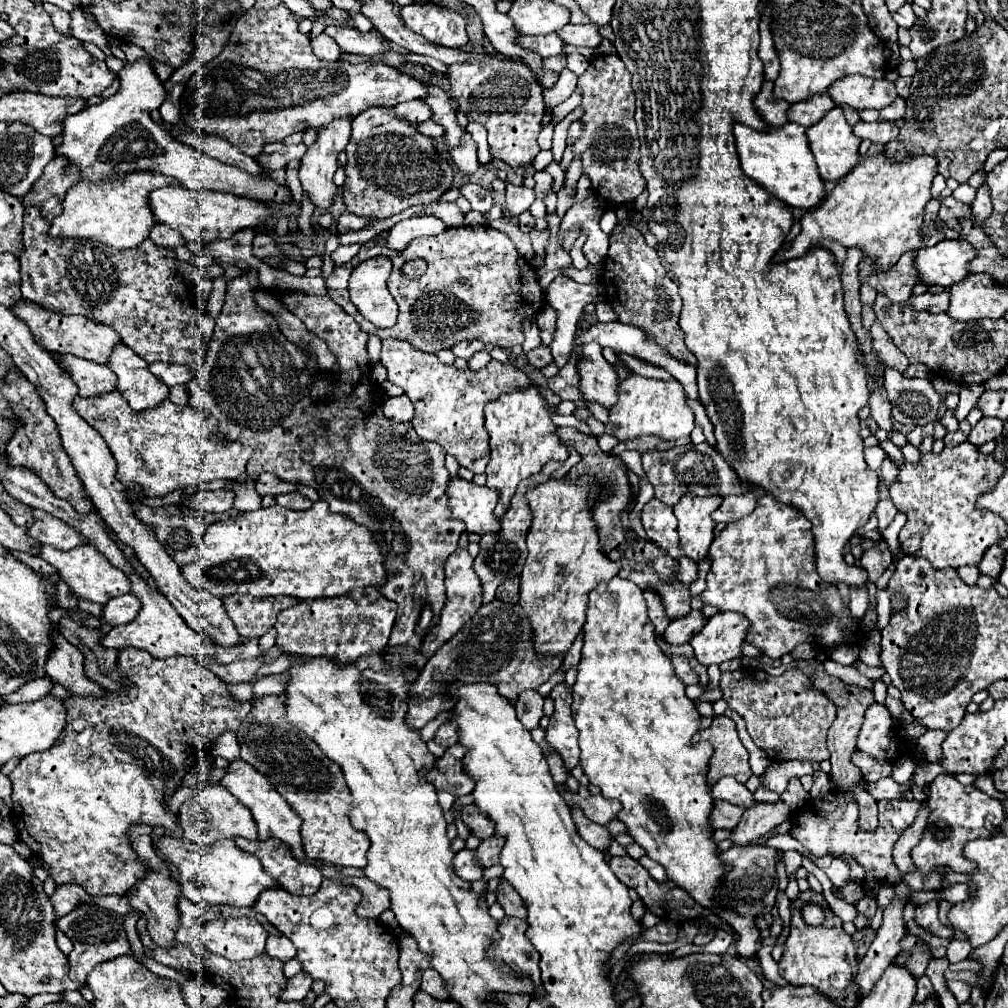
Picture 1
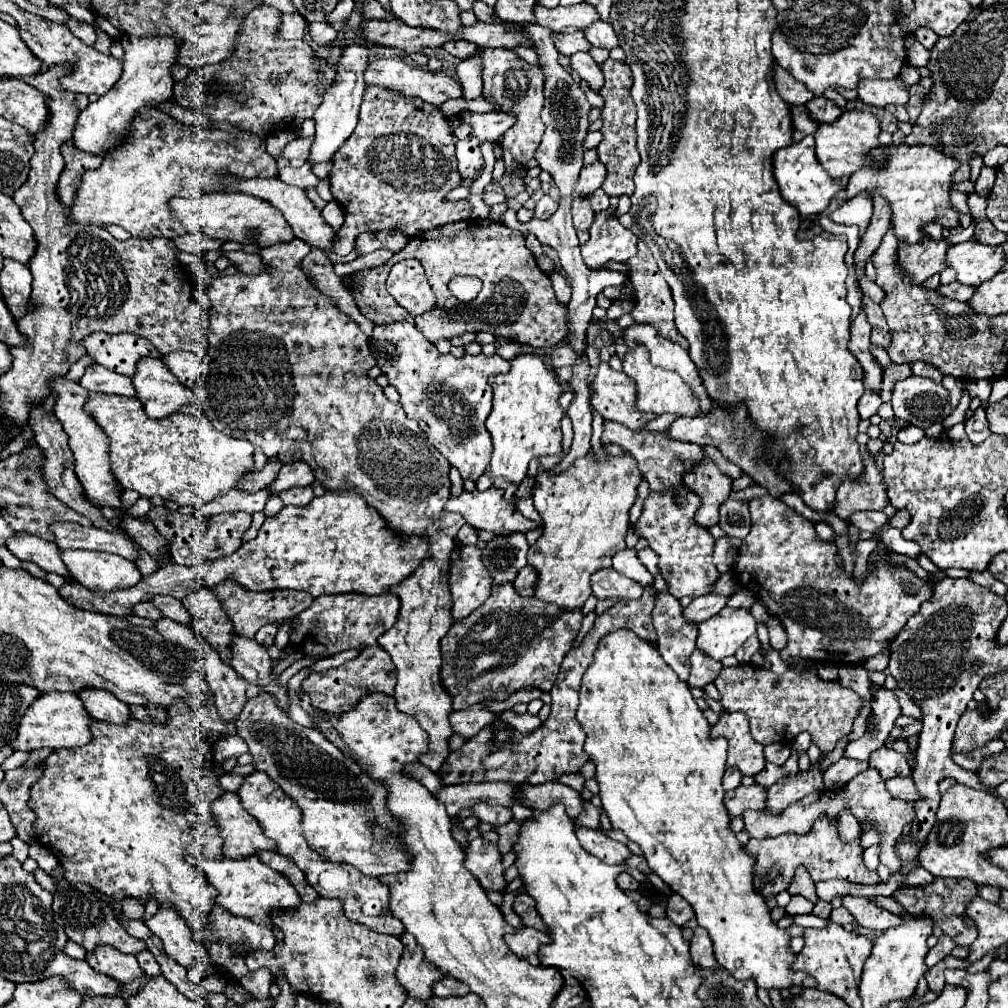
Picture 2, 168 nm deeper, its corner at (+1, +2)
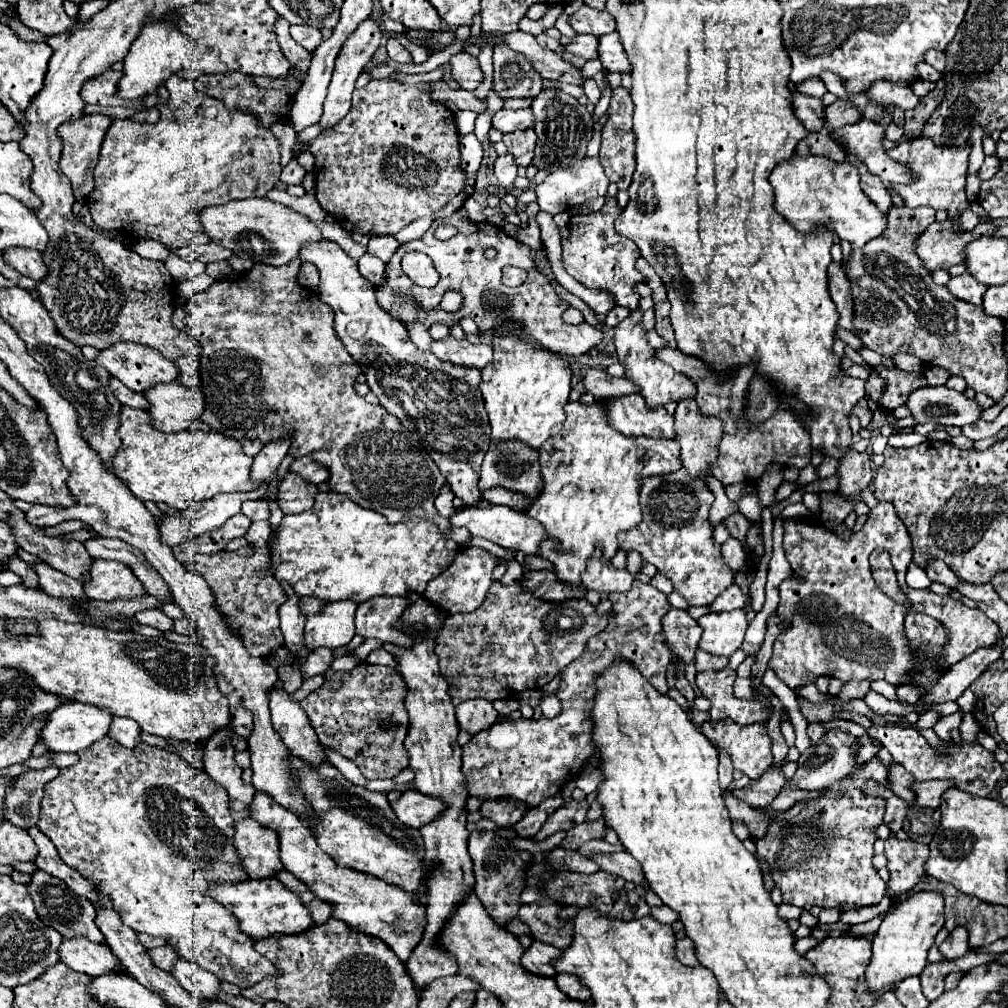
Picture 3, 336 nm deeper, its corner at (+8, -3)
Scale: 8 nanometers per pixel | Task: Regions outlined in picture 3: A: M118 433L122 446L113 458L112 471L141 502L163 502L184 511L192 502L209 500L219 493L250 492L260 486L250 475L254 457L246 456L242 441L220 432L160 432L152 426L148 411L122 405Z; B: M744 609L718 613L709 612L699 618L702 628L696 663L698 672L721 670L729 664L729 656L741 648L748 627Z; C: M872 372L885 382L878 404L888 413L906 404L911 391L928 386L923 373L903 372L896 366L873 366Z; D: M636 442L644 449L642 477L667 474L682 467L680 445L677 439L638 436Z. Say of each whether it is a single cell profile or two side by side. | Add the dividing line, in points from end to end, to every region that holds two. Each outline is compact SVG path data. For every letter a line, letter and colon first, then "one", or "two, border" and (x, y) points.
A: one
B: two, border (698, 649), (714, 653), (717, 656), (728, 657)
C: one
D: one

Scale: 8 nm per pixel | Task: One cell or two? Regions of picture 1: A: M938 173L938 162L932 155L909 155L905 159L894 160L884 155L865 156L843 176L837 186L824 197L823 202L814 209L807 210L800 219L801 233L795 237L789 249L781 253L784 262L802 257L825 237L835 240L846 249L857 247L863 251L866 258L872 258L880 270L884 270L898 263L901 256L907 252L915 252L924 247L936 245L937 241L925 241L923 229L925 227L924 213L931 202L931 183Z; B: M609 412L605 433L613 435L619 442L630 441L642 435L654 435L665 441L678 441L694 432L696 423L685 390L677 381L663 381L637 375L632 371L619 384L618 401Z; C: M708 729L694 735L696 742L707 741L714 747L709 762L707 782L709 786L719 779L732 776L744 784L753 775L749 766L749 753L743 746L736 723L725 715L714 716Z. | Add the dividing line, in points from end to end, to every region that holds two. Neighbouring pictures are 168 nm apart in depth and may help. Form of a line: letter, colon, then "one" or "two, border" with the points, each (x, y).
A: one
B: one
C: one

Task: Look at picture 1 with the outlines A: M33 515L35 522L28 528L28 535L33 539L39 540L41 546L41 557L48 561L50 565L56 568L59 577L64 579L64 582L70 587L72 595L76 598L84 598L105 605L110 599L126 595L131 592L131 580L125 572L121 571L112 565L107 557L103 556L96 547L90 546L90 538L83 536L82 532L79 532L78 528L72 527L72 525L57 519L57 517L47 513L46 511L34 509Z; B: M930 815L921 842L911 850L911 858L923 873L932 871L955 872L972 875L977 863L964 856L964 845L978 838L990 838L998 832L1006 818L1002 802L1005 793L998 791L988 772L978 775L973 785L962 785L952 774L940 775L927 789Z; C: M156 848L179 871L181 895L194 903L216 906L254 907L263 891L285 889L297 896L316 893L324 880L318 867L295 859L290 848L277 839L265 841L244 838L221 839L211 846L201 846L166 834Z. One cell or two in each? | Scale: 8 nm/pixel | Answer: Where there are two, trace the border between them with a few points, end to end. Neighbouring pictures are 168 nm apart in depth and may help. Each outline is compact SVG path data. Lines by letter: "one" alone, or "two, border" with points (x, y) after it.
A: two, border (42, 545), (54, 546), (61, 550), (69, 550), (79, 545), (88, 545)
B: two, border (973, 785), (987, 794), (1001, 802)
C: two, border (234, 839), (234, 842), (241, 849), (256, 856), (260, 865), (278, 881), (280, 887)

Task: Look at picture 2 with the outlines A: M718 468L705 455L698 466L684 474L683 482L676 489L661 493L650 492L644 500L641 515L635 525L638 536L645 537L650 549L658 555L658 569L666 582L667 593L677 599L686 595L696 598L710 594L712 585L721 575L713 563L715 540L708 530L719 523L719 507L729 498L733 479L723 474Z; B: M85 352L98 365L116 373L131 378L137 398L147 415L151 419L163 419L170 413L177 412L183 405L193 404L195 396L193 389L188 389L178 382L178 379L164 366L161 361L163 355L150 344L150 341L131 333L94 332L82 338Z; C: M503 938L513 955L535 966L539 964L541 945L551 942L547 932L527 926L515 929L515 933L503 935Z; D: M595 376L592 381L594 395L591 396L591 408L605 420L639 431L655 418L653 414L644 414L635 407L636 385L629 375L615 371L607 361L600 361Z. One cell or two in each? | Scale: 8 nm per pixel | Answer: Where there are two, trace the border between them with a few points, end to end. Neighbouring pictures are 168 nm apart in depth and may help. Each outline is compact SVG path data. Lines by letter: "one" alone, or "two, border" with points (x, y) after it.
A: two, border (681, 483), (699, 499), (700, 503), (693, 514), (693, 520), (707, 530)
B: two, border (160, 359), (154, 356), (143, 356), (136, 363), (131, 377)
C: one
D: one

